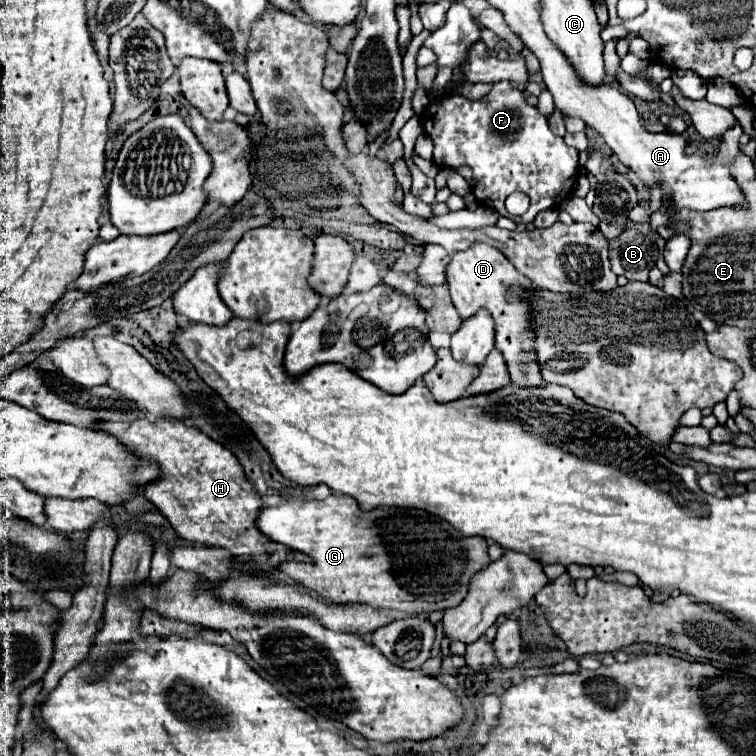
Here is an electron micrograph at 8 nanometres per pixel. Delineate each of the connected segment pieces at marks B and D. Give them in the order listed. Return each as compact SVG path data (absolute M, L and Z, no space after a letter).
M635 225L609 241L611 269L615 275L625 275L629 281L647 281L651 267L657 261L657 233L651 225Z
M473 243L473 247L469 247L467 251L451 253L451 261L445 273L447 273L447 285L451 291L453 305L457 307L461 319L471 317L479 307L485 307L493 315L495 347L503 353L507 361L511 383L517 383L521 387L543 385L543 379L539 375L539 365L533 353L533 331L529 325L529 307L525 301L507 299L507 289L511 285L533 289L531 281L525 275L521 275L501 251L485 243Z

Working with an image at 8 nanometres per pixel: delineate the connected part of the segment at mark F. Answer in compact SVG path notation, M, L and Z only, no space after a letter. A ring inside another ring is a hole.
M509 81L493 83L491 91L479 101L469 101L457 93L437 97L419 115L419 121L435 145L433 163L437 167L469 165L473 169L473 195L477 203L495 209L515 223L531 223L537 213L559 209L573 195L579 175L579 151L565 145L549 129L547 117L527 105L523 93ZM513 191L523 191L531 199L531 207L521 217L505 209L505 199Z

